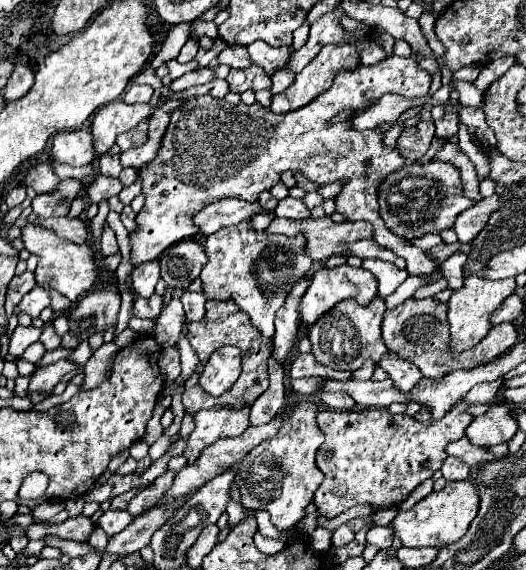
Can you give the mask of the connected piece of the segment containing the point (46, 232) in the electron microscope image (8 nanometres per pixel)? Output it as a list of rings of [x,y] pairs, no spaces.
[[[35,225],[23,227],[21,241],[23,241],[23,245],[25,245],[25,249],[29,253],[39,255],[39,265],[35,269],[37,285],[49,283],[53,289],[63,293],[67,299],[77,301],[79,295],[85,293],[87,289],[91,289],[93,283],[97,281],[97,265],[93,261],[93,249],[89,245],[85,245],[85,243],[83,245],[69,243],[69,241],[57,237],[51,229],[35,227]]]

